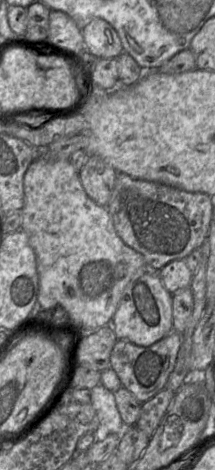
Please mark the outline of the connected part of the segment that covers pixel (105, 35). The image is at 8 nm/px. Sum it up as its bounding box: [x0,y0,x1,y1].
[82,19,123,58]

